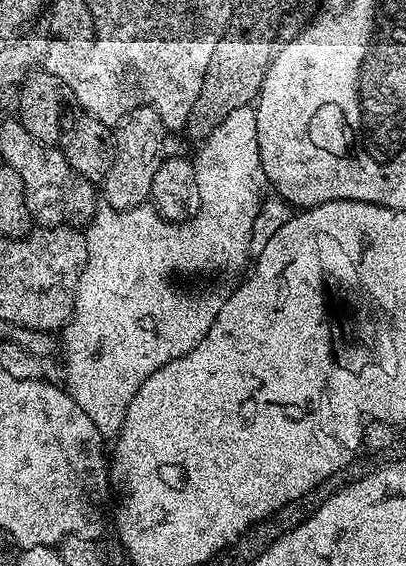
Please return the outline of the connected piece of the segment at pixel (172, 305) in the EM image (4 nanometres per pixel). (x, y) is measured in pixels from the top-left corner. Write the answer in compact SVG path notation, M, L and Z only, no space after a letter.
M245 105L232 111L232 115L228 115L228 119L224 119L224 123L220 123L211 131L197 148L198 154L193 154L192 160L196 179L200 183L200 211L191 221L181 223L166 221L159 215L153 204L147 203L137 205L135 209L98 207L84 229L88 259L74 292L73 318L66 322L60 333L60 353L63 358L66 356L66 382L64 382L66 392L84 411L84 415L88 415L88 419L92 419L92 423L96 423L96 431L100 431L100 435L104 439L117 438L124 423L124 415L128 411L128 403L132 403L132 395L136 395L136 391L140 391L140 383L144 383L144 379L148 379L148 375L152 375L152 371L164 367L164 363L172 363L172 359L180 359L180 355L188 355L188 351L192 351L192 347L196 347L196 343L200 343L200 339L204 339L204 335L208 335L208 331L216 319L219 306L217 300L213 301L206 293L185 293L182 289L173 289L170 286L170 276L173 273L226 273L229 269L240 268L245 263L246 257L251 256L252 223L256 223L256 215L268 196L268 182L264 167L260 163L260 143L256 139L256 115L253 108L250 105Z

